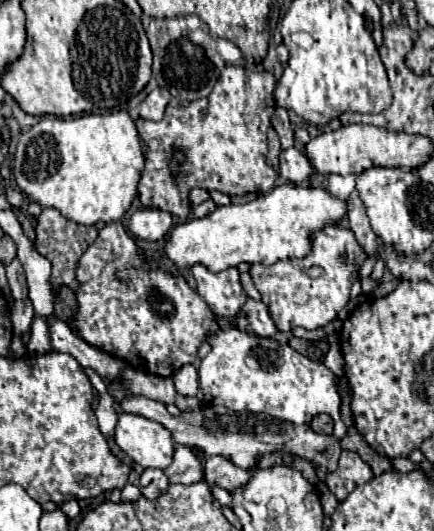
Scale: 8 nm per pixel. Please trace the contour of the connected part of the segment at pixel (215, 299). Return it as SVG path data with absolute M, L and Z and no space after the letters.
M192 267L192 273L198 281L198 293L214 311L214 315L232 317L240 311L242 303L246 301L246 293L240 285L238 269L230 267L220 273L210 273L206 267Z

